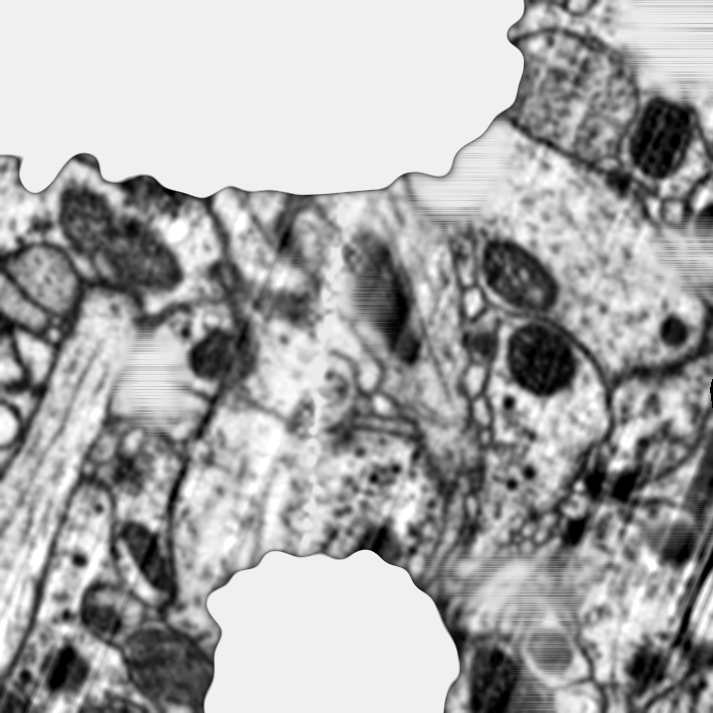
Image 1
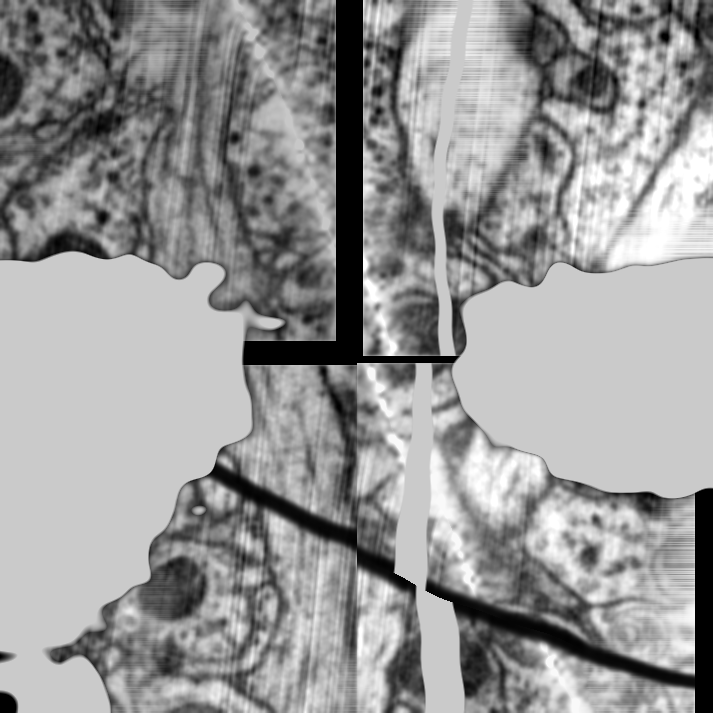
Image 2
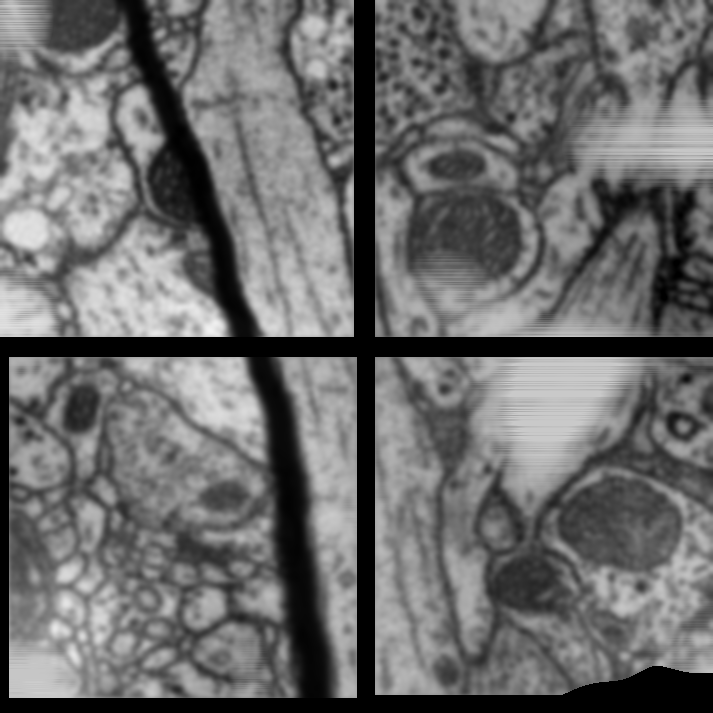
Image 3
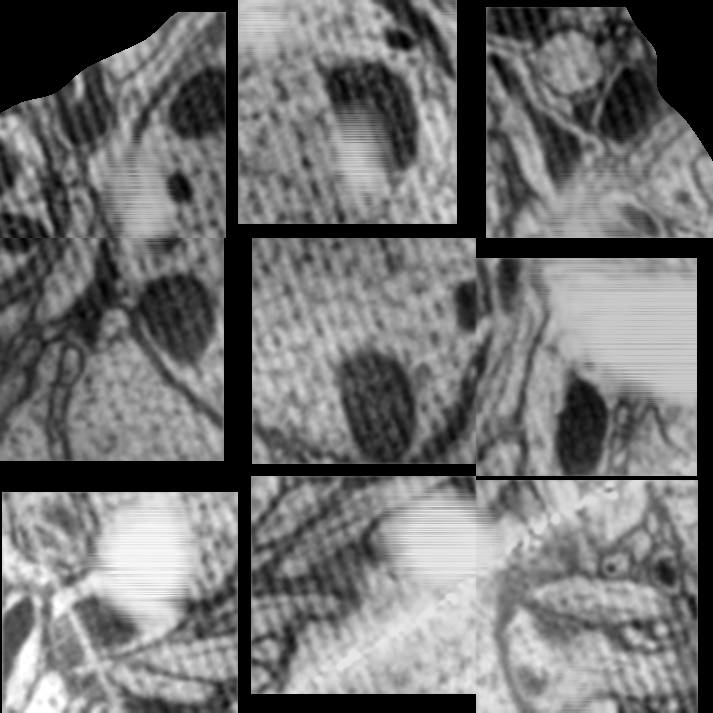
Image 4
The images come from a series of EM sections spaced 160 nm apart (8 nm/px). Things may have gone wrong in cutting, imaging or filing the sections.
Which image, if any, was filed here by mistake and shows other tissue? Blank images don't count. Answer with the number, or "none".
4

